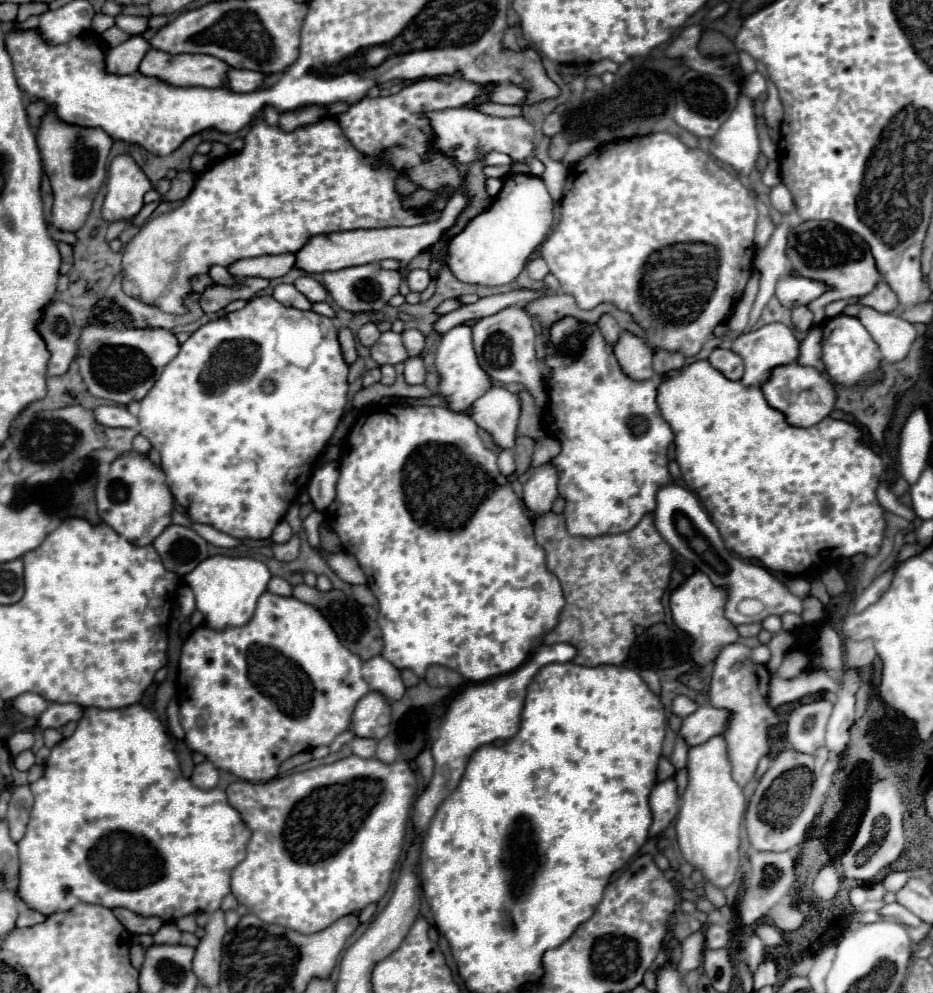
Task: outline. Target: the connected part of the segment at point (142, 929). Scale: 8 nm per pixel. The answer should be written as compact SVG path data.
M115 908L113 914L131 934L155 934L163 926L163 922L159 918L143 918L125 908Z

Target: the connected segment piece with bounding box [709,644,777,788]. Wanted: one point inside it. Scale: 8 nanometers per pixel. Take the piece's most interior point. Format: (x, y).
(744, 691)

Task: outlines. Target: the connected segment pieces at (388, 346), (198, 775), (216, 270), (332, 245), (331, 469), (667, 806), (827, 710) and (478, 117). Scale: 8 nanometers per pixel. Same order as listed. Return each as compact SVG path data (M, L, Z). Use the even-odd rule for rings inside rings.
M383 332L377 340L377 344L371 348L371 358L383 366L383 364L399 364L399 362L405 362L409 356L407 356L407 350L401 342L401 334L395 334L395 332Z
M211 762L197 764L195 770L193 770L193 776L191 776L191 782L197 788L203 788L203 790L215 788L217 786L217 780L219 780L219 772L217 772L217 768Z
M213 266L211 268L211 272L209 272L209 276L217 282L217 284L225 284L225 286L235 286L235 278L229 274L229 270L227 268L223 268L223 266Z
M453 194L447 202L447 206L441 210L439 218L433 222L417 224L417 226L397 226L397 228L379 228L379 230L349 230L349 232L333 232L325 236L315 236L297 252L297 268L305 270L307 274L315 272L327 272L327 270L341 270L349 266L379 262L385 258L395 258L401 266L407 266L415 256L419 256L423 250L429 250L439 242L439 238L453 228L459 214L467 208L469 196Z
M329 460L323 466L315 468L309 482L309 496L317 510L327 510L329 504L335 500L337 476L339 476L339 466L335 460Z
M669 778L665 782L659 782L649 798L651 804L651 812L653 812L653 824L649 828L649 836L655 838L659 836L669 824L671 820L677 816L679 808L677 808L677 784L675 778Z
M825 698L797 706L787 722L787 740L797 752L813 754L817 748L825 744L823 726L831 716L833 704Z
M449 108L429 112L429 120L435 134L435 148L457 158L461 164L475 162L489 152L505 152L513 162L523 162L533 152L535 130L525 118L497 118L471 108Z

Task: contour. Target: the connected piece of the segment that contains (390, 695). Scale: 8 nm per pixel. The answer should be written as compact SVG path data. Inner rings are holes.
M375 656L373 660L363 662L363 678L367 680L367 684L373 692L383 694L385 700L389 700L389 702L401 700L407 690L399 668L389 664L383 656Z

